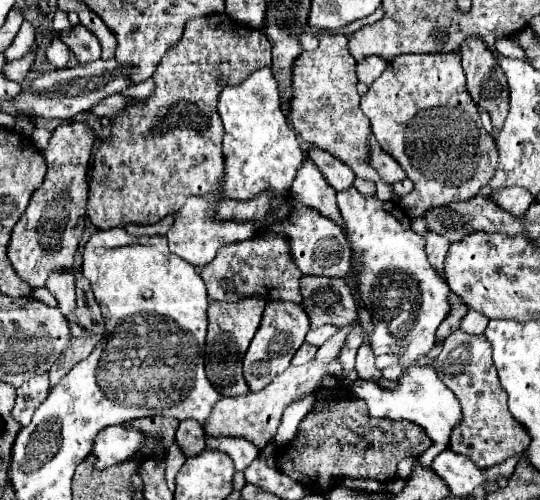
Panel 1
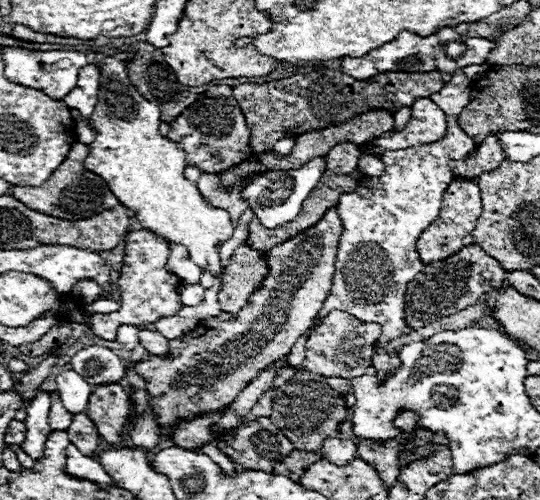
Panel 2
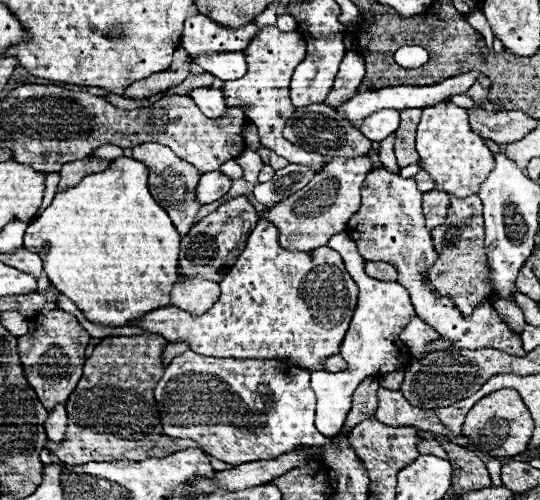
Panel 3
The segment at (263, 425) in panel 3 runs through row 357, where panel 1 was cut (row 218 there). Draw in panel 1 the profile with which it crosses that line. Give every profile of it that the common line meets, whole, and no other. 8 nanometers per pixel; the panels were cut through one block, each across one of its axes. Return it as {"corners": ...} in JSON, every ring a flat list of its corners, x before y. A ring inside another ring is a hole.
{"corners":[[188,198,184,208,180,208,176,212,176,220,172,224,172,228,168,230,168,242,170,242,170,252,184,258,186,262,190,262,196,268,202,268,204,264,212,262,218,248,230,242,240,242,240,240,248,240,254,236,254,224,246,222,246,224,236,224,236,222,218,222,214,220,214,202,208,200,200,200,200,198]]}

